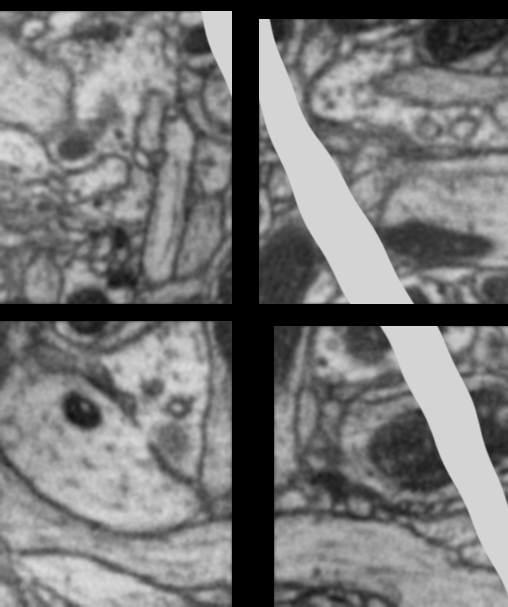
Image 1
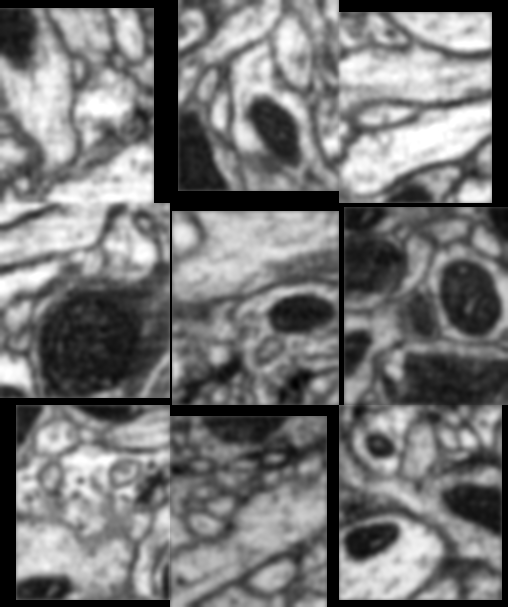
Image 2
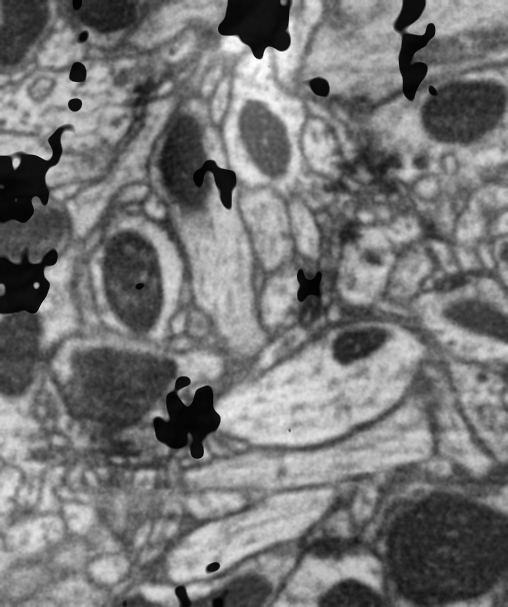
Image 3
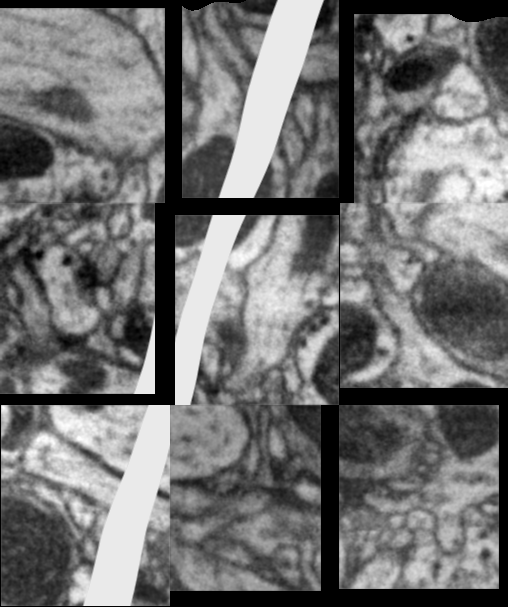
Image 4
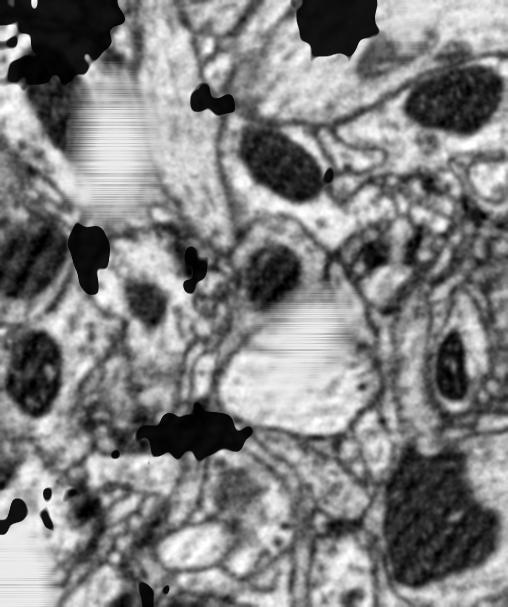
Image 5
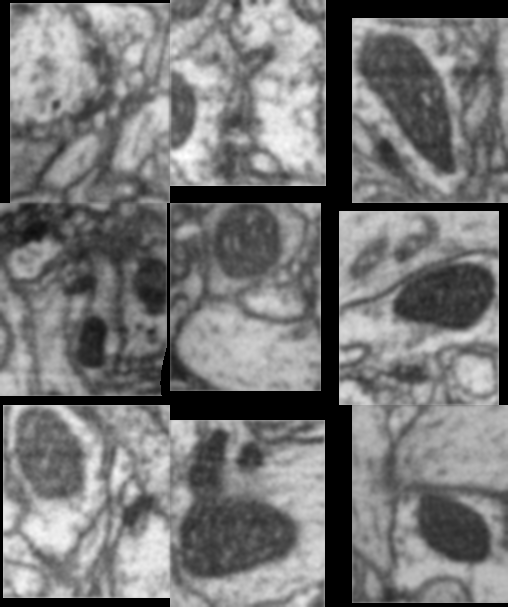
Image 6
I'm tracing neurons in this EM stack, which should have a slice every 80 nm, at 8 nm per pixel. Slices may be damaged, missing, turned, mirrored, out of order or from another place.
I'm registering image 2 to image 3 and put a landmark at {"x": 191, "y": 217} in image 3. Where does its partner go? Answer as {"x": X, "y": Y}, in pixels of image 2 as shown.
{"x": 0, "y": 37}

